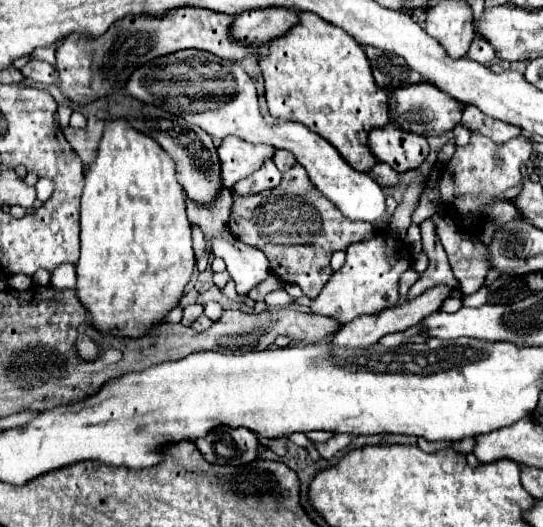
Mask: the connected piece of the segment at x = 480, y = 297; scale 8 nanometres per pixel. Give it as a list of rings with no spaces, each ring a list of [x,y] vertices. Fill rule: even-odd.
[[[482,287],[480,291],[472,293],[472,295],[464,295],[464,305],[470,305],[470,307],[480,307],[486,303],[486,297],[488,297],[488,287]]]

